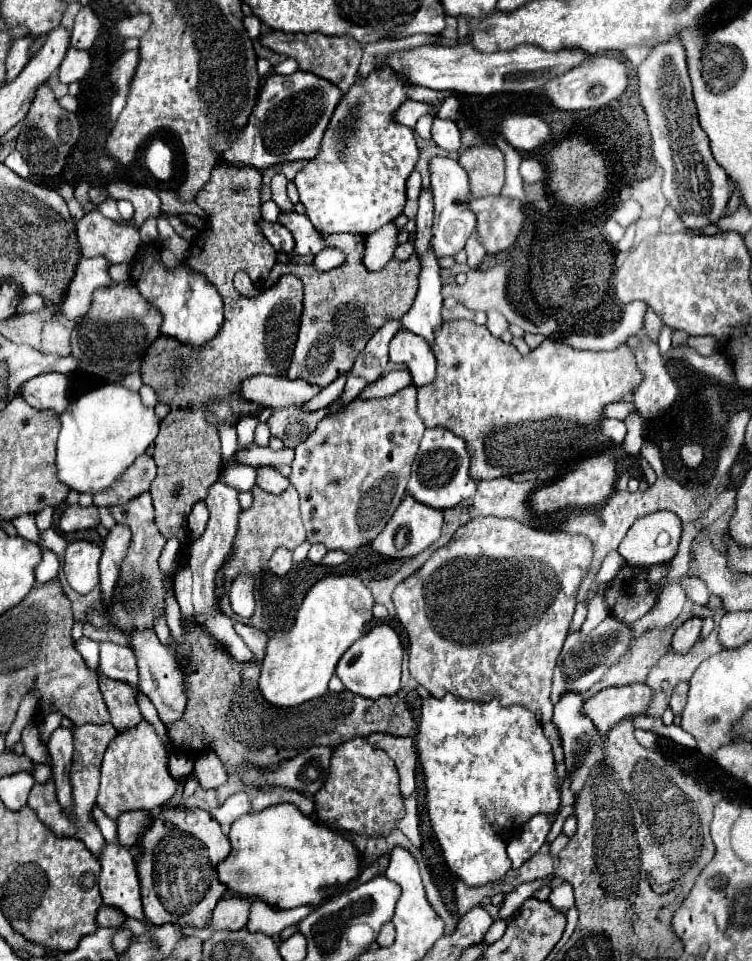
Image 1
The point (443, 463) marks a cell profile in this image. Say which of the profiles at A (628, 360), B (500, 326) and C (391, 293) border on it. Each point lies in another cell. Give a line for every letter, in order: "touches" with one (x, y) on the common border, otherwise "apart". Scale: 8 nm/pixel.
A: touches (464, 445)
B: apart
C: apart

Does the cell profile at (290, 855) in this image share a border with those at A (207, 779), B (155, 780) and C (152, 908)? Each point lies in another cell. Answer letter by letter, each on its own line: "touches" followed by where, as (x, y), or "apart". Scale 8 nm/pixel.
A: apart
B: apart
C: touches (219, 879)

